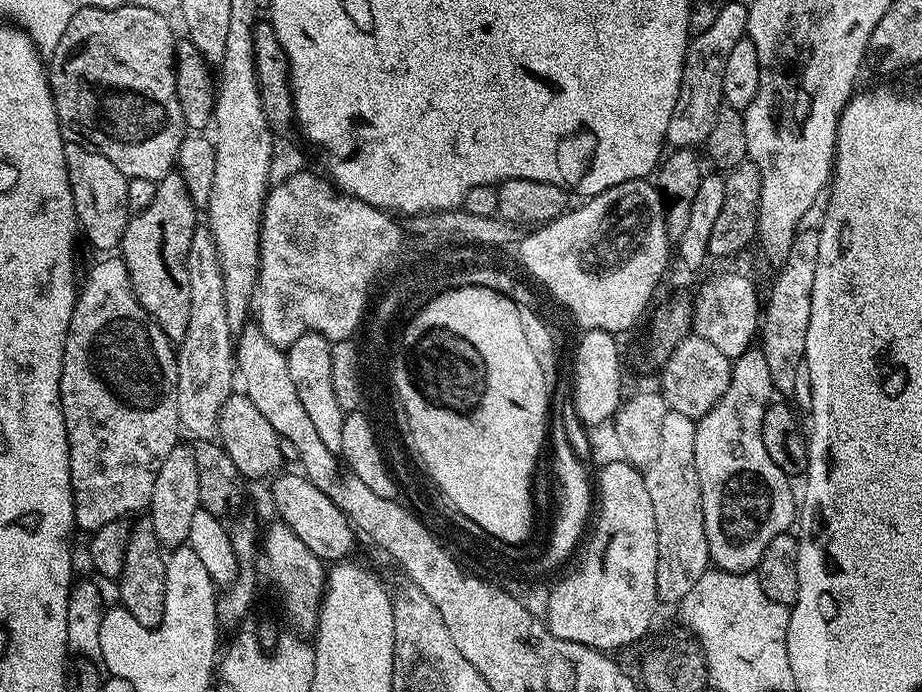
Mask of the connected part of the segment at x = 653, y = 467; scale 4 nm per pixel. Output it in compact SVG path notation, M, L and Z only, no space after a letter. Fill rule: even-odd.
M669 410L662 418L658 458L643 469L646 490L654 506L654 526L658 534L658 566L656 567L656 599L661 605L679 605L694 590L694 582L709 571L706 526L702 522L702 490L698 486L698 470L694 466L694 434L696 421Z

